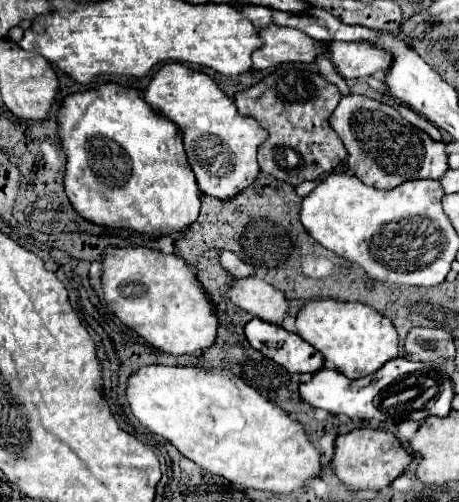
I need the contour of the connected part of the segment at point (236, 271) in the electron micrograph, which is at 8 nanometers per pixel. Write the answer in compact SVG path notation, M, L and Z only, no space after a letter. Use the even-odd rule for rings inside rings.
M225 251L225 253L219 253L219 255L221 255L223 269L227 269L233 277L251 277L251 275L255 275L253 267L247 265L247 263L243 263L235 253Z

